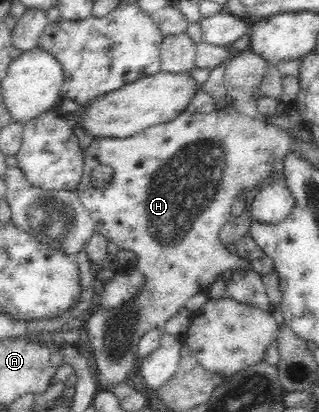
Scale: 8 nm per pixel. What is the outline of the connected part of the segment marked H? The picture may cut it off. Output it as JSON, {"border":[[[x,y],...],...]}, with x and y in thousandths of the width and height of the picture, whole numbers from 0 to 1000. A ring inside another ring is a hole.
{"border":[[[787,114],[774,121],[749,124],[730,129],[730,133],[712,146],[702,180],[702,201],[712,216],[712,228],[724,238],[737,240],[737,250],[702,267],[680,267],[668,277],[630,277],[630,274],[592,274],[577,269],[511,301],[489,301],[486,306],[458,311],[417,330],[361,335],[361,333],[323,333],[307,337],[292,337],[288,347],[276,359],[263,364],[263,415],[245,451],[245,473],[251,476],[254,490],[273,515],[288,529],[298,563],[323,570],[345,597],[354,604],[386,604],[411,607],[429,617],[429,633],[417,646],[423,653],[436,653],[455,677],[461,677],[461,689],[455,699],[423,718],[423,723],[404,723],[392,740],[376,740],[354,748],[335,748],[335,752],[320,750],[307,755],[304,750],[285,752],[273,765],[266,782],[266,799],[279,806],[279,828],[285,828],[285,840],[292,842],[292,864],[298,874],[301,893],[301,930],[307,937],[307,949],[342,949],[348,937],[373,937],[373,932],[398,930],[411,917],[429,910],[436,867],[429,867],[429,830],[439,830],[442,816],[467,806],[467,801],[508,796],[524,777],[536,774],[561,750],[577,748],[586,728],[611,714],[643,711],[649,701],[668,684],[693,667],[705,655],[730,658],[784,658],[799,648],[799,641],[784,636],[774,626],[755,626],[740,619],[740,614],[718,614],[708,597],[683,580],[687,556],[727,527],[724,502],[737,478],[752,468],[771,468],[777,461],[796,459],[806,447],[824,442],[834,447],[831,432],[862,410],[859,398],[871,391],[887,388],[897,374],[922,354],[912,333],[881,313],[856,303],[856,299],[828,296],[828,282],[818,279],[803,260],[803,235],[812,231],[806,223],[837,165],[846,155],[806,129],[787,124]],[[310,400],[335,400],[354,405],[357,422],[348,447],[335,456],[298,456],[282,439],[282,422],[292,417],[298,405]]]}

